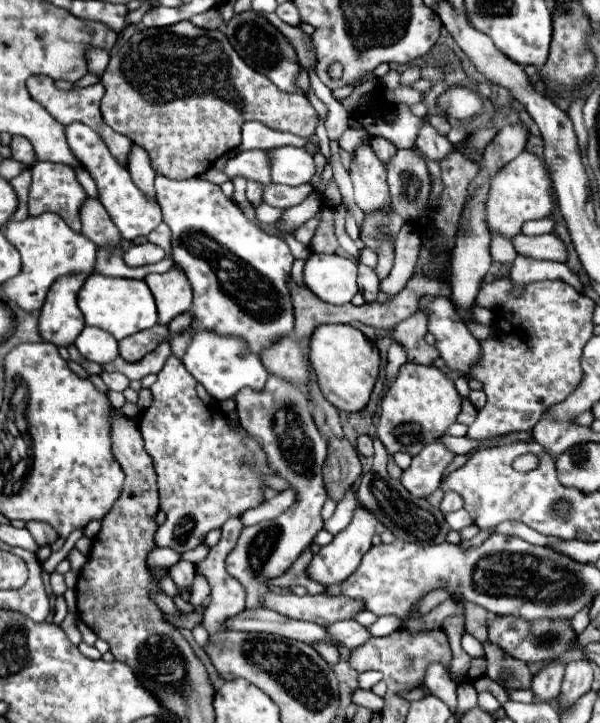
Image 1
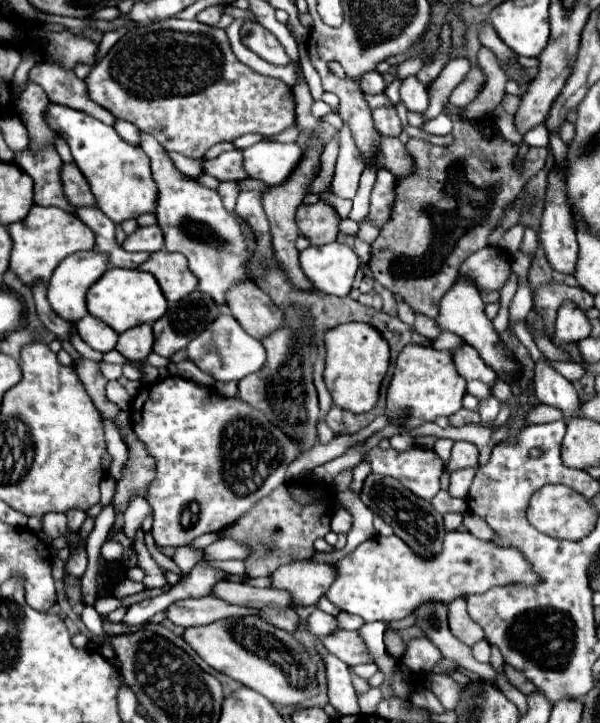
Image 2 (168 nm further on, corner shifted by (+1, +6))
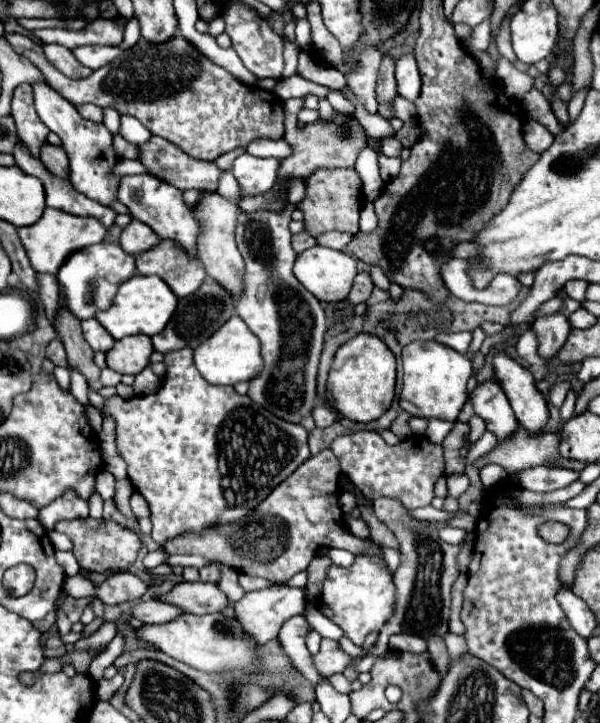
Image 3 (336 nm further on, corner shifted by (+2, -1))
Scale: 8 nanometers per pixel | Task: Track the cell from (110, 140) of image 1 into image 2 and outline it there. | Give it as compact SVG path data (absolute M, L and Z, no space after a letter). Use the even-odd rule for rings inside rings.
M38 64L28 72L28 76L32 82L36 82L44 88L44 92L48 94L52 104L62 104L62 106L68 106L74 110L82 110L82 112L90 114L92 118L96 118L108 126L114 126L116 118L88 96L86 82L76 78L74 72L54 68L54 64Z

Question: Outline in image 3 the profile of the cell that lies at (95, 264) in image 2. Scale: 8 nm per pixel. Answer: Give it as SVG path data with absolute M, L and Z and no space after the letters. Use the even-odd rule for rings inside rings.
M95 243L89 245L81 251L75 251L59 269L57 273L57 281L63 289L63 293L67 295L67 307L73 315L77 315L77 319L91 319L95 317L95 313L105 311L111 307L113 297L119 289L121 283L125 283L127 279L131 279L137 273L135 267L135 255L129 255L121 249L121 245L117 243Z

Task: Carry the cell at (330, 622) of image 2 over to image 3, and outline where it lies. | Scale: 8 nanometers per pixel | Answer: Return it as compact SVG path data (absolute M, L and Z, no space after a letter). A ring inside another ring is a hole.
M295 615L281 625L277 641L281 643L285 655L299 669L299 673L316 686L321 676L314 667L311 653L305 647L305 631L309 631L309 623L303 615Z

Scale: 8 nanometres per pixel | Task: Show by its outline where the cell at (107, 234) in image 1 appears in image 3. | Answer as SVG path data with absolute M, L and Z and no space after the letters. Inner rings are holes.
M43 143L43 147L39 149L39 157L43 161L43 165L47 167L47 171L51 175L59 175L63 179L67 179L67 171L69 171L69 161L65 159L65 151L63 147L51 145L51 143Z

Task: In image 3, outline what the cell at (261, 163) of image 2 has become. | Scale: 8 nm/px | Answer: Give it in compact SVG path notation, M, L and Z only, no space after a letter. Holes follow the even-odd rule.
M249 153L237 157L233 163L233 175L241 187L241 193L245 197L267 193L275 185L279 163L279 159L261 159Z

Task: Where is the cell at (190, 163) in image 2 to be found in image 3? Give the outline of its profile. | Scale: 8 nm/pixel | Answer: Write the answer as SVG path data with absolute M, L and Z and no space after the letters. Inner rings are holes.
M113 135L113 149L115 149L117 157L125 157L125 159L135 159L137 157L137 147L131 145L129 141L125 141L119 135Z

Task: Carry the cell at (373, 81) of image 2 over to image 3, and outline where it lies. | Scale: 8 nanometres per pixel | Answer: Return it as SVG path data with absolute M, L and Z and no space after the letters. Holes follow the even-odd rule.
M301 51L298 56L296 73L308 81L332 89L341 89L345 85L343 73L316 61L312 55L305 51Z

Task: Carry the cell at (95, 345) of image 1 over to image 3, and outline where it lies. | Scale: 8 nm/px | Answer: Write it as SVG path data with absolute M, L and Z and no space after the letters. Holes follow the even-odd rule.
M87 319L81 323L83 327L83 335L85 335L85 341L91 345L93 351L103 351L107 353L109 347L113 347L115 339L107 333L107 329L97 321L97 319Z

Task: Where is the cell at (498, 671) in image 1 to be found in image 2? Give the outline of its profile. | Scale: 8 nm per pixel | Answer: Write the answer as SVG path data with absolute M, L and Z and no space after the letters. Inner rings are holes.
M504 664L504 676L510 680L510 684L512 686L516 686L522 694L530 694L536 686L534 686L534 682L530 682L526 676L524 676L524 672L522 670L516 670L514 666L510 666L510 664Z

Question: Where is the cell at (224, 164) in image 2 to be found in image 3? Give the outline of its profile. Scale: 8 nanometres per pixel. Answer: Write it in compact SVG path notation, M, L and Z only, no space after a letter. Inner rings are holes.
M151 135L151 139L143 145L139 145L139 161L145 165L147 173L177 187L179 191L187 191L187 189L207 189L207 191L215 191L217 189L217 181L221 175L221 169L215 163L209 161L197 161L189 155L185 155L177 145L173 145L171 141Z

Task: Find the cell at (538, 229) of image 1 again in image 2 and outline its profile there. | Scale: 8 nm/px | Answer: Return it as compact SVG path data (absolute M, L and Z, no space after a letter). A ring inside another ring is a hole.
M516 225L504 234L499 242L499 247L514 254L520 249L524 237L525 228L522 225Z

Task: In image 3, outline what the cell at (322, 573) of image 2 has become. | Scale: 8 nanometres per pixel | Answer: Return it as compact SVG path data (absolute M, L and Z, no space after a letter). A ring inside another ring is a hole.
M273 587L273 589L245 593L237 603L233 603L235 619L249 639L253 639L259 645L265 645L267 641L277 637L277 631L281 623L285 623L285 619L303 613L305 599L307 599L305 589L291 589L291 587Z

